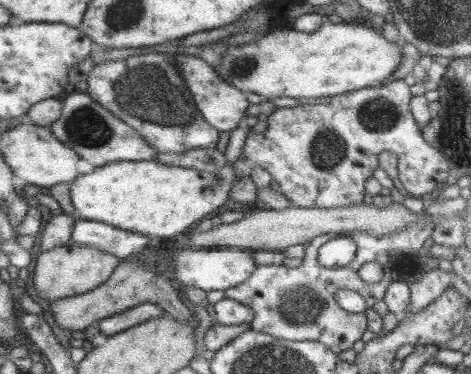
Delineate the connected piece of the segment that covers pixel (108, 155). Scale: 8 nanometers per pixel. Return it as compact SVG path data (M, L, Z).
M70 89L64 96L62 117L51 128L60 141L81 154L93 167L104 167L116 161L150 161L158 155L140 132L133 129L123 119L98 103L87 91Z

